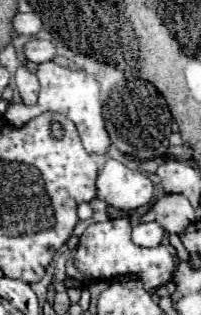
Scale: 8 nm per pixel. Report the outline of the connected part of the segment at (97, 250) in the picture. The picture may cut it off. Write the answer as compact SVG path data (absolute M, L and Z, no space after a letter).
M127 217L89 225L85 233L79 237L79 247L75 251L75 267L83 271L91 281L115 279L115 277L127 277L127 275L133 275L137 279L141 277L145 289L155 291L157 287L173 279L175 257L169 253L165 245L159 245L153 249L133 245L129 231L131 231L131 223Z

